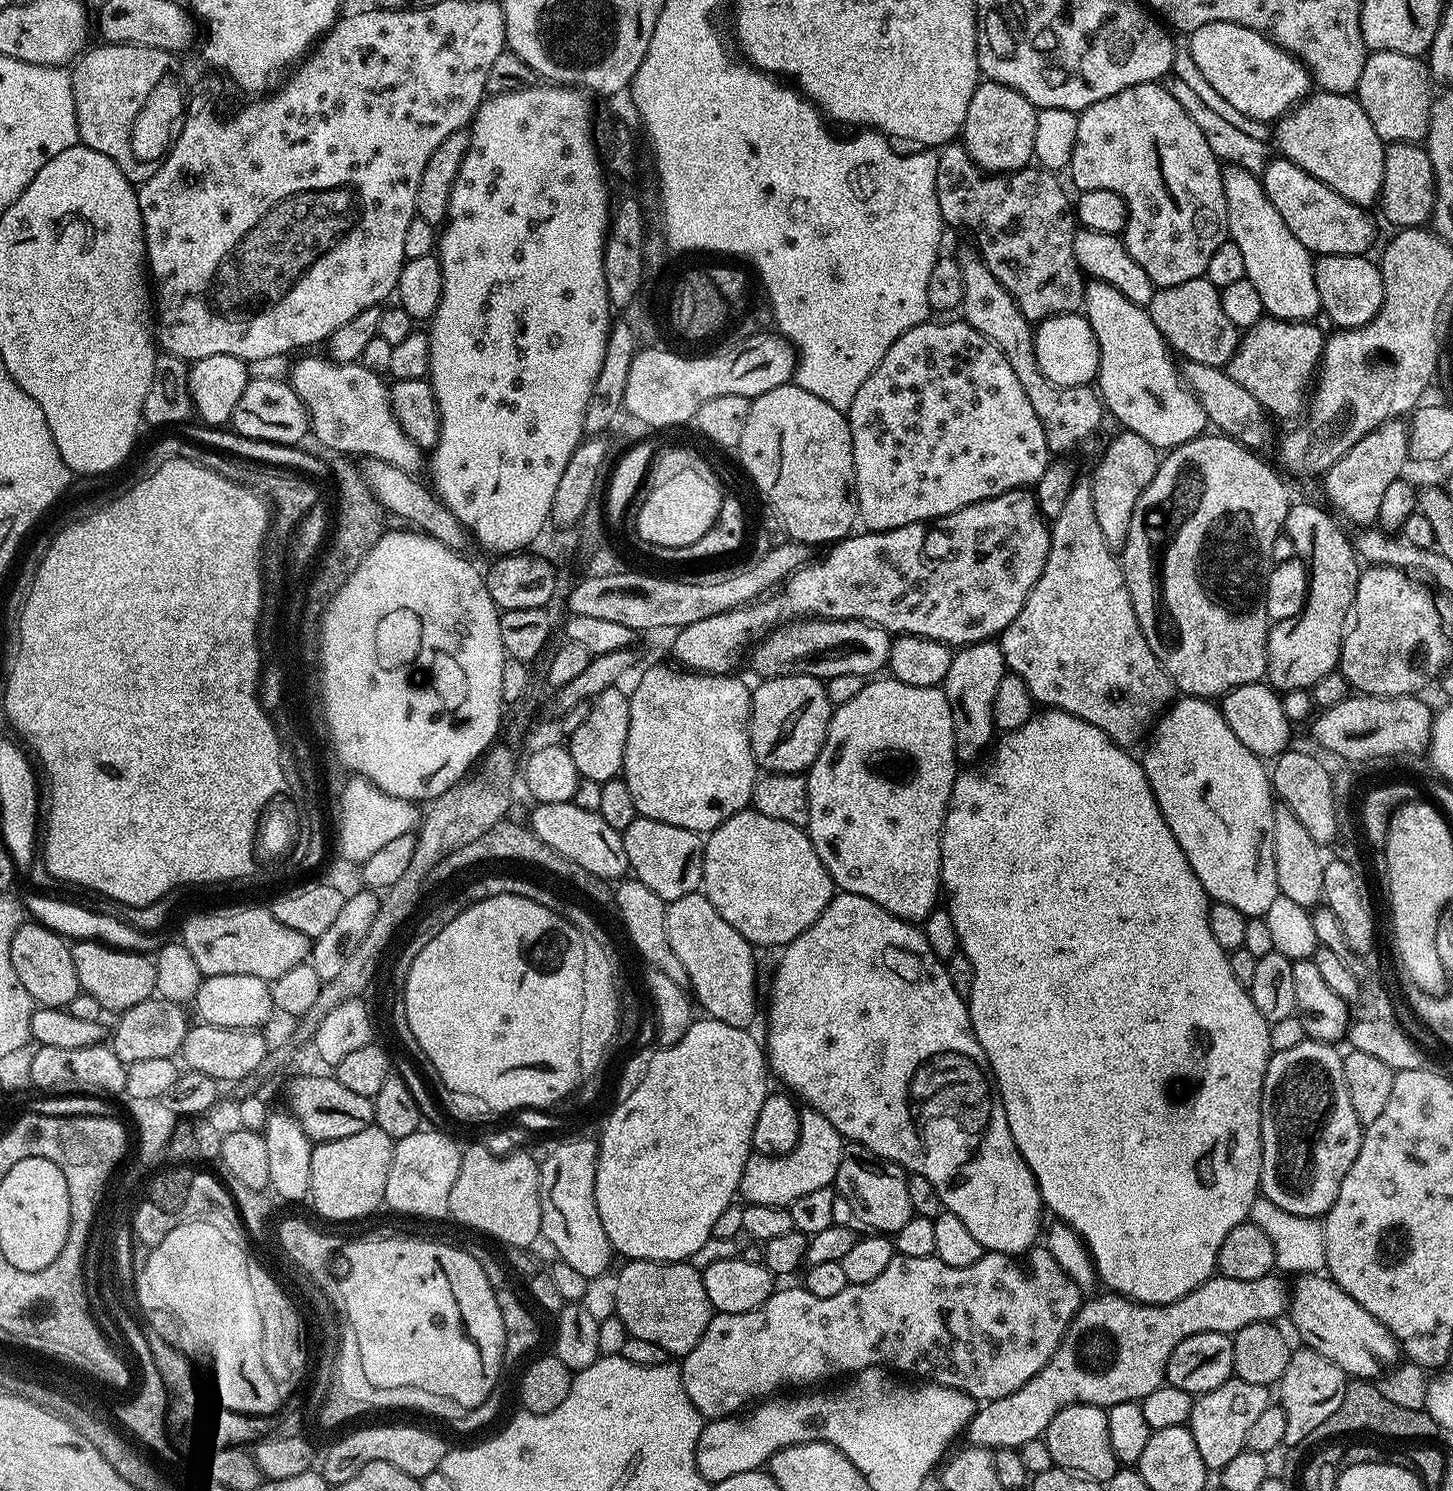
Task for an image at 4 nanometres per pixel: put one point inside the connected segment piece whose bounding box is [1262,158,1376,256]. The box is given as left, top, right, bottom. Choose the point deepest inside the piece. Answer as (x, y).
(1326, 223)

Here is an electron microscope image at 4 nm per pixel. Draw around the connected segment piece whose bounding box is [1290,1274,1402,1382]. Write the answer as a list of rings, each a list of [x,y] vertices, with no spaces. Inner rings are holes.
[[[1300,1274],[1295,1277],[1296,1288],[1290,1292],[1292,1324],[1300,1331],[1303,1347],[1318,1350],[1322,1358],[1330,1358],[1349,1377],[1375,1381],[1395,1368],[1402,1353],[1394,1334],[1370,1314],[1362,1310],[1346,1290],[1342,1290],[1327,1275]]]

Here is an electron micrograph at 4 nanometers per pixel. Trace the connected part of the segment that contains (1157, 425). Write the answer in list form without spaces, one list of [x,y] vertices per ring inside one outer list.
[[[1089,279],[1084,286],[1082,314],[1090,322],[1090,330],[1094,330],[1094,338],[1098,342],[1098,391],[1111,419],[1113,416],[1121,429],[1146,438],[1146,442],[1153,444],[1157,450],[1171,450],[1196,436],[1205,435],[1209,427],[1206,410],[1202,410],[1202,402],[1198,402],[1196,395],[1185,384],[1172,349],[1162,338],[1158,326],[1154,326],[1145,305],[1130,302],[1126,294],[1118,294],[1118,290],[1106,282]]]

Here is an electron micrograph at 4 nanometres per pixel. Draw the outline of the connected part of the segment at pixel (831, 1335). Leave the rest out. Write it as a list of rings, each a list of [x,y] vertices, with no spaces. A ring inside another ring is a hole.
[[[1044,1246],[1033,1247],[1027,1253],[1027,1260],[1028,1268],[1023,1268],[1019,1259],[1006,1256],[1003,1252],[985,1251],[984,1256],[978,1258],[978,1262],[974,1262],[974,1266],[955,1268],[954,1266],[946,1266],[946,1262],[942,1262],[936,1255],[912,1258],[897,1254],[892,1257],[890,1266],[886,1266],[886,1270],[882,1270],[882,1274],[878,1274],[878,1278],[874,1278],[874,1282],[849,1284],[846,1290],[842,1290],[842,1294],[834,1294],[834,1298],[818,1298],[802,1286],[784,1289],[781,1287],[754,1310],[742,1314],[716,1312],[712,1321],[706,1326],[698,1346],[694,1346],[694,1350],[690,1350],[679,1365],[682,1386],[686,1390],[690,1402],[694,1402],[694,1406],[705,1421],[720,1420],[723,1416],[735,1416],[741,1410],[747,1409],[753,1402],[775,1397],[779,1393],[776,1392],[779,1388],[804,1390],[807,1389],[804,1388],[807,1384],[816,1384],[819,1380],[830,1379],[831,1376],[845,1375],[844,1377],[847,1377],[849,1374],[863,1372],[866,1368],[883,1368],[885,1366],[897,1373],[909,1372],[912,1375],[909,1377],[912,1378],[923,1378],[933,1384],[943,1384],[945,1388],[964,1392],[977,1402],[1006,1398],[1006,1394],[1014,1394],[1014,1390],[1020,1389],[1030,1378],[1041,1372],[1042,1367],[1049,1362],[1054,1350],[1060,1345],[1061,1338],[1063,1338],[1070,1321],[1076,1316],[1082,1303],[1082,1291],[1079,1286],[1067,1276],[1062,1266],[1058,1266],[1058,1262],[1051,1257]]]

